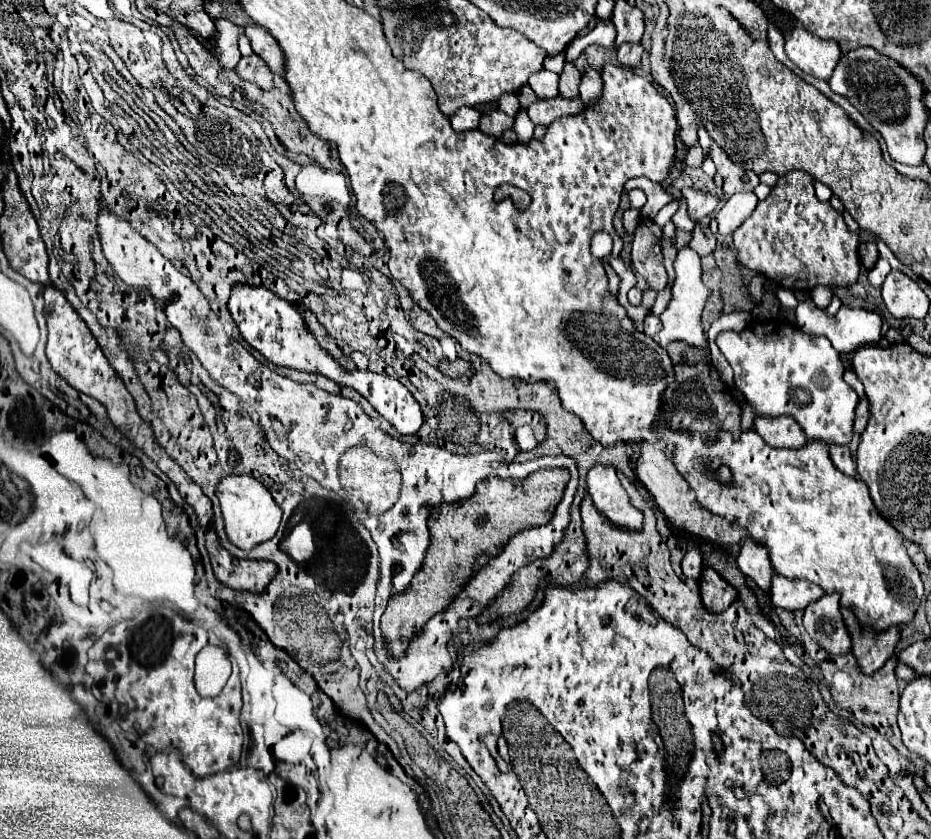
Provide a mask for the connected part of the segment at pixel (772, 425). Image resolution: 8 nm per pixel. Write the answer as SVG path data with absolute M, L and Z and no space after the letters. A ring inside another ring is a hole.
M791 416L779 418L755 418L755 432L759 432L773 448L803 448L809 442L803 428Z

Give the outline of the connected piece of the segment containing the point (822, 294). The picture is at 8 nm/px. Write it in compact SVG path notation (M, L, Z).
M817 286L811 290L811 300L815 302L817 308L827 308L831 304L831 298L833 298L833 290L827 288L827 286Z

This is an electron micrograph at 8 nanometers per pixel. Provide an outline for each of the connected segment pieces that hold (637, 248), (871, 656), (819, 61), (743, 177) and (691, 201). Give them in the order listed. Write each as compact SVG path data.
M643 220L637 222L633 250L631 250L631 262L635 272L639 272L651 290L661 292L667 288L667 272L661 264L661 248L655 242L653 232L643 224Z
M841 608L843 622L847 626L847 632L851 636L851 652L855 654L859 668L865 674L877 672L895 650L895 644L899 642L899 628L891 628L885 632L873 632L873 630L861 630L855 614L847 608Z
M795 28L791 32L785 42L785 52L795 66L821 80L831 78L835 62L839 62L839 56L843 56L837 42L821 40L809 34L805 28Z
M717 144L711 146L709 154L711 154L711 158L713 158L715 166L717 166L717 174L723 178L723 194L725 194L725 198L729 198L729 196L733 196L737 192L755 190L755 186L759 184L757 174L751 174L751 172L743 170L741 166L735 166L727 158L725 150L721 146L717 146Z
M683 188L683 198L687 200L687 212L693 222L701 222L705 216L711 216L719 204L717 196L693 188Z

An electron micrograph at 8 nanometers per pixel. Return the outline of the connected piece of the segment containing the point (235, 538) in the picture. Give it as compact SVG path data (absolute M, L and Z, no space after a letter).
M227 476L217 484L217 498L221 502L225 532L231 544L241 548L243 552L253 550L257 544L271 540L281 524L283 510L275 504L269 490L251 476Z

